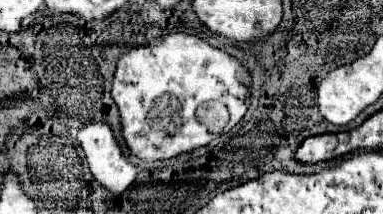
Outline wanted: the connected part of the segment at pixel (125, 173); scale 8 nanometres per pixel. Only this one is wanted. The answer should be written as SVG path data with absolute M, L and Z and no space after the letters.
M98 121L98 123L88 123L86 127L82 127L78 131L78 141L86 153L86 161L90 165L90 171L94 175L96 181L100 181L106 189L110 189L110 193L114 195L120 195L128 189L128 185L136 179L136 165L132 165L124 153L122 153L122 147L120 143L116 141L110 125L106 125L106 121Z

